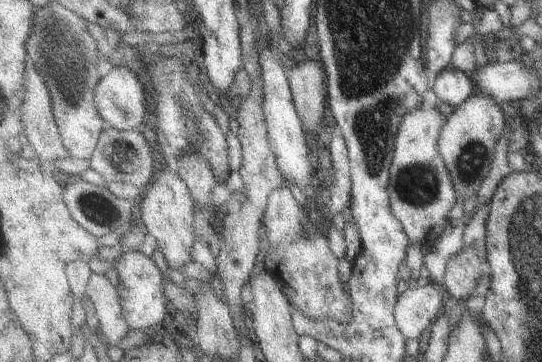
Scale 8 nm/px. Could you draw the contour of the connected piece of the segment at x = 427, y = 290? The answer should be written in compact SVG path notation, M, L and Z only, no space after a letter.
M437 282L405 289L393 310L401 334L407 340L419 338L424 328L431 328L433 318L444 307L447 297L446 286Z

